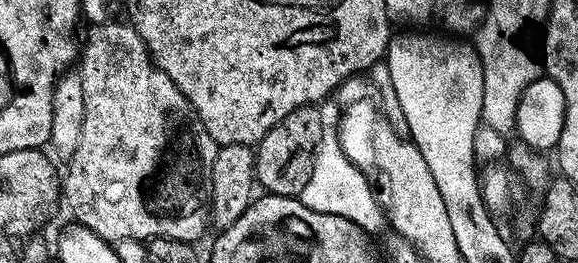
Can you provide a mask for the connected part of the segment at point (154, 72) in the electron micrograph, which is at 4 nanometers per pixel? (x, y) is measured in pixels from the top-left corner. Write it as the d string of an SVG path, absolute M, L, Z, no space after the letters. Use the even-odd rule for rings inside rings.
M102 21L97 25L91 26L94 27L86 35L86 48L81 48L80 51L80 63L82 59L82 71L80 70L80 78L82 81L82 88L84 89L84 121L82 122L82 128L80 129L80 141L76 145L76 153L72 153L72 157L65 164L66 175L64 171L64 178L60 183L60 195L66 203L70 206L70 211L75 215L77 222L81 226L92 229L92 233L96 233L100 238L107 241L117 241L119 239L137 239L139 241L149 241L151 239L179 239L185 243L194 243L198 241L198 238L205 233L206 227L208 228L208 200L210 197L210 188L206 186L210 181L210 174L212 173L212 161L216 157L218 152L219 144L215 143L214 139L208 133L208 129L204 129L204 125L198 119L197 113L194 111L193 105L184 97L184 93L180 93L180 89L172 81L172 77L168 77L168 73L164 73L158 66L154 63L154 60L150 58L150 52L146 50L144 41L136 33L136 29L131 27L129 22L122 21L122 23L110 23L111 21Z

